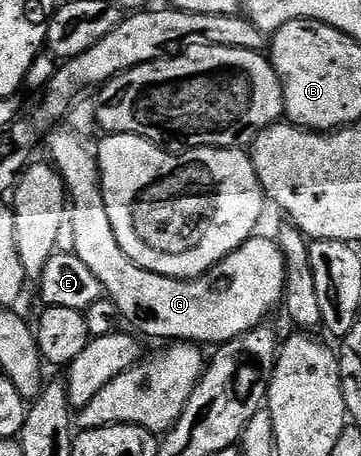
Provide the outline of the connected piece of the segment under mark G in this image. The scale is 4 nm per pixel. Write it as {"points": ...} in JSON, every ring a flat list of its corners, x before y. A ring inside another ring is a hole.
{"points":[[55,130,46,141,51,151,49,157,63,184,67,187,69,197,69,232,75,235,73,255,81,258,89,270,93,270,97,282,101,282,106,299,112,300,117,306,120,317,136,328,136,333,144,332,147,336,156,336,163,342,194,342,199,346,218,346,245,334,249,330,260,327,263,320,276,307,280,307,285,282,285,262,274,239,266,240,262,234,256,234,242,244,233,254,226,256,217,266,210,268,203,276,194,280,175,280,171,276,162,276,144,268,138,268,121,250,121,242,113,234,113,226,109,226,109,210,105,210,105,198,99,182,99,162,94,151,91,152,81,144,80,137,70,130]]}

